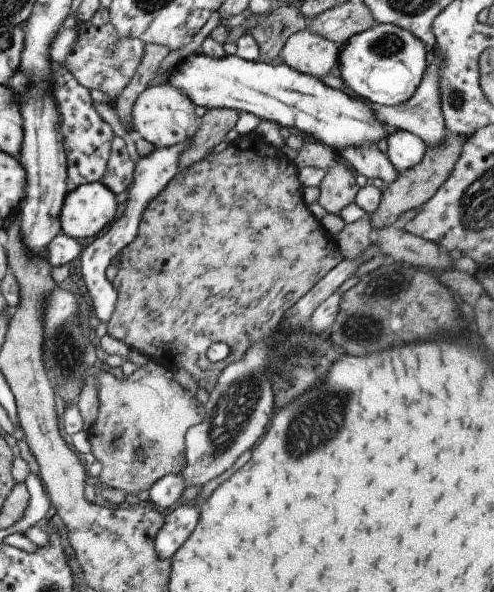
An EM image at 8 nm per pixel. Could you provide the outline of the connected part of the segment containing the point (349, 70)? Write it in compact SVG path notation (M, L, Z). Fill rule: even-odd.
M376 23L339 46L341 78L365 102L394 106L412 98L430 63L430 49L411 32L394 24Z

